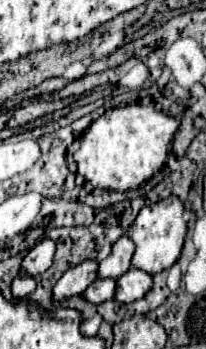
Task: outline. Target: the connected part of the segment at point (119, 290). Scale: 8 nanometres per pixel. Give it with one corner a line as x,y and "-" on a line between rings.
130,268
126,274
122,274
116,280
114,300
122,302
122,304
134,302
134,300
142,298
150,288
152,288
152,276
138,268

